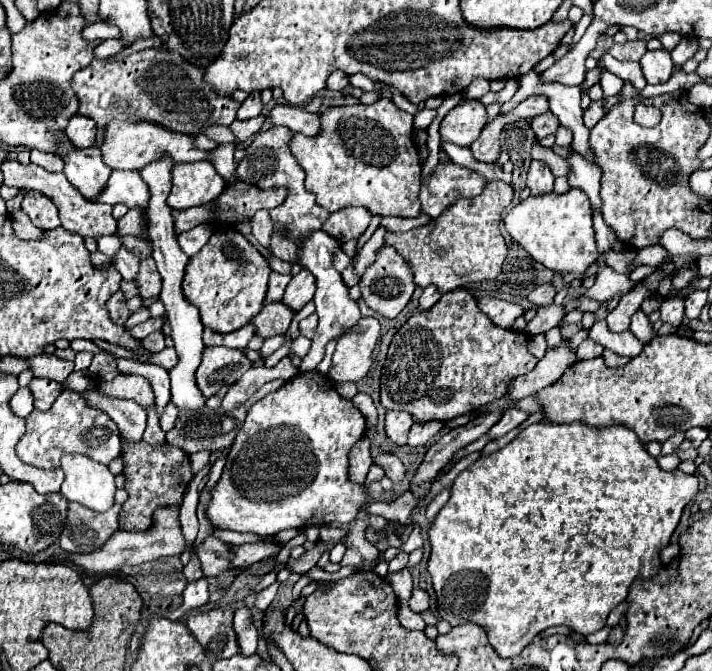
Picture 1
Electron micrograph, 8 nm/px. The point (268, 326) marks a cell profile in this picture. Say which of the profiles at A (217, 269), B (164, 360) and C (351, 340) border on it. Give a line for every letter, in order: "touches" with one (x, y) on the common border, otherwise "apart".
A: touches (257, 313)
B: apart
C: apart

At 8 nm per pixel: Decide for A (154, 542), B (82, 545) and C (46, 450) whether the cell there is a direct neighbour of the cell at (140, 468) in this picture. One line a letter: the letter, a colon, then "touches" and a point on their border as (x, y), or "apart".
A: touches (151, 519)
B: touches (117, 518)
C: touches (121, 447)

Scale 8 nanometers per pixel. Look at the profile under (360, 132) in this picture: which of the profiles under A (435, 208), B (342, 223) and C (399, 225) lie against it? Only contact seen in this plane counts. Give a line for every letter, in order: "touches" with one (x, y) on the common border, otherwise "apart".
A: touches (419, 199)
B: touches (353, 206)
C: touches (402, 216)

